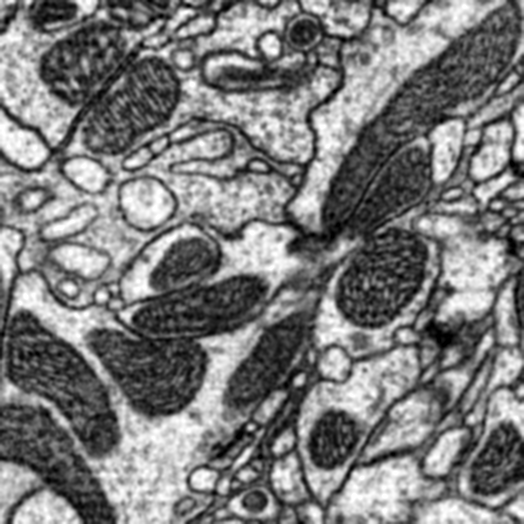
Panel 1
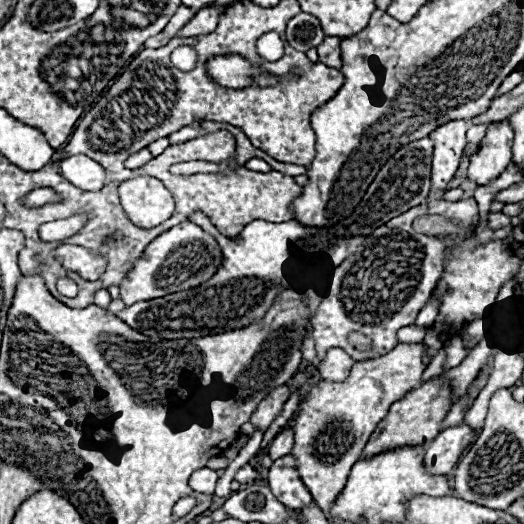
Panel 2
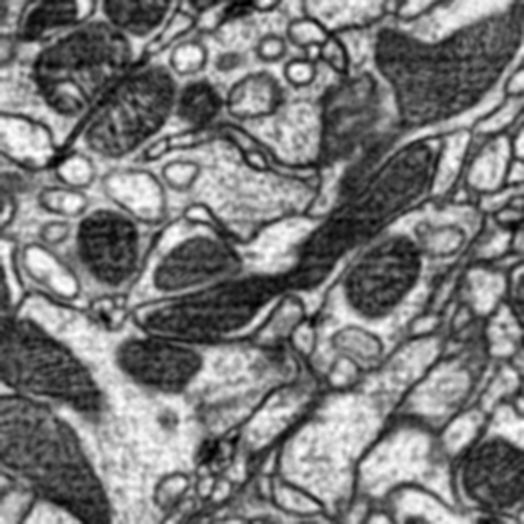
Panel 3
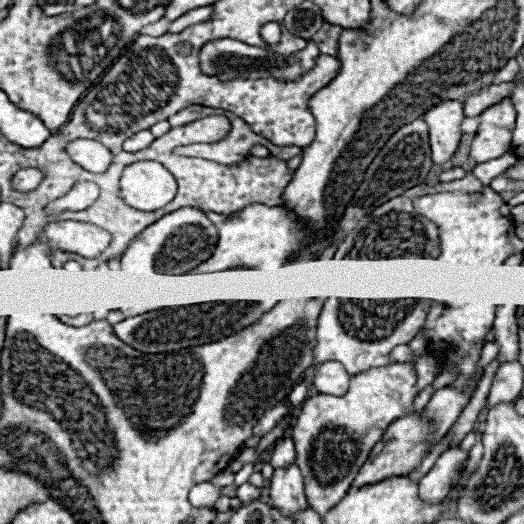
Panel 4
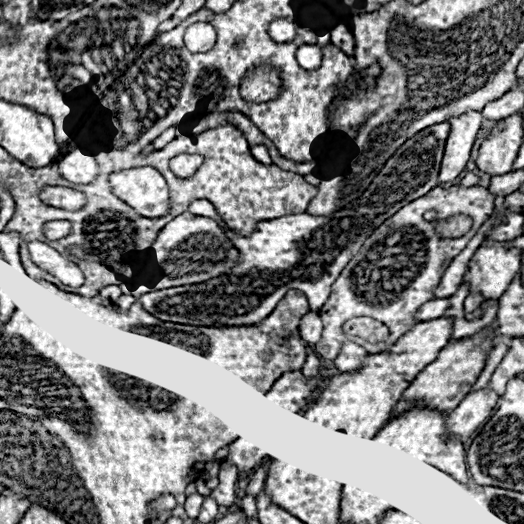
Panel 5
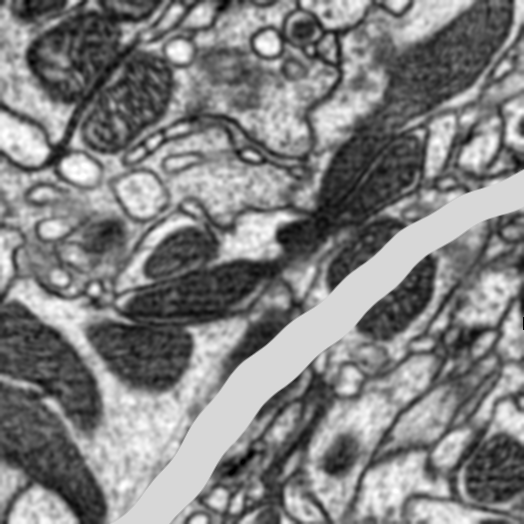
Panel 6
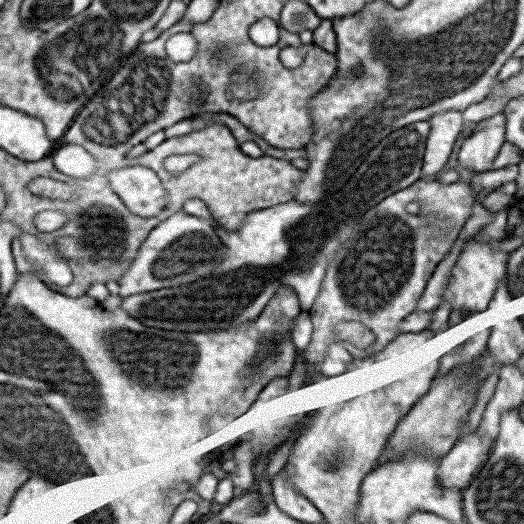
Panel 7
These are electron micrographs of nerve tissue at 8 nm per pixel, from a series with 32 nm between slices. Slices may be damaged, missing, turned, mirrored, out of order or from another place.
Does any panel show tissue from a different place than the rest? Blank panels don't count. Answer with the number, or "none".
none

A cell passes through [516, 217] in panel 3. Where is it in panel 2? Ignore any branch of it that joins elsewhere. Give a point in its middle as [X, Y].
[497, 221]

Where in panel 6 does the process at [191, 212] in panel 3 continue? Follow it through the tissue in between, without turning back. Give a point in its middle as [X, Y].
[284, 244]

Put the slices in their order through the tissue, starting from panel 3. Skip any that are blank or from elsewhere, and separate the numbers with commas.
3, 5, 7, 6, 2, 1, 4

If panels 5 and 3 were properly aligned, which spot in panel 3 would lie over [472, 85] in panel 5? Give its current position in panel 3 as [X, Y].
[462, 102]

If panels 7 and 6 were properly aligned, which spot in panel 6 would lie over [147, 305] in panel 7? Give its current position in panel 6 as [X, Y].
[140, 301]

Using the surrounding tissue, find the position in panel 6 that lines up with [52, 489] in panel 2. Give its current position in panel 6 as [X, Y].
[44, 480]

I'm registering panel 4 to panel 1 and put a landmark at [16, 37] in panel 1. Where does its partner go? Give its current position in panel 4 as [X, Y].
[17, 23]

